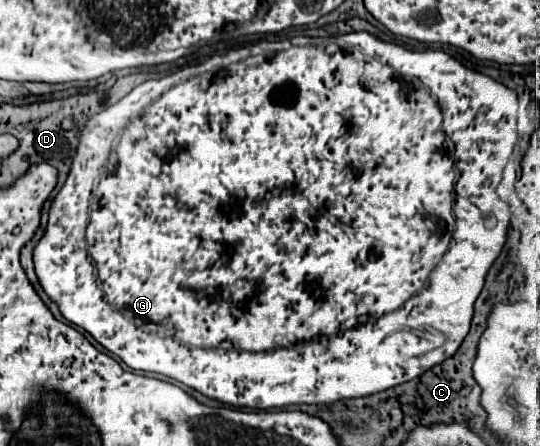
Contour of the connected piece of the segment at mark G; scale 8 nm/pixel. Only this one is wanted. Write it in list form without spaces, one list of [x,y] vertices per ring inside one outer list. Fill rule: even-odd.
[[[350,32],[326,38],[302,36],[282,42],[268,42],[268,54],[244,54],[244,58],[220,62],[216,70],[200,70],[200,66],[210,66],[212,62],[216,62],[216,56],[204,64],[188,66],[170,76],[138,84],[128,96],[94,114],[80,130],[80,146],[76,146],[70,174],[50,204],[44,236],[34,246],[32,256],[40,286],[50,300],[58,304],[62,316],[78,328],[84,328],[98,344],[124,360],[132,370],[162,374],[198,390],[212,400],[220,400],[236,408],[268,410],[290,404],[332,404],[346,398],[368,396],[396,384],[404,384],[450,358],[470,330],[474,300],[484,286],[488,268],[498,258],[506,240],[510,210],[508,204],[496,196],[496,186],[518,136],[516,92],[482,72],[462,66],[442,50],[412,52],[404,46],[382,42],[368,32]],[[372,316],[378,316],[378,326],[364,326]],[[400,328],[422,334],[426,332],[428,352],[408,356],[408,344],[398,344]]]

